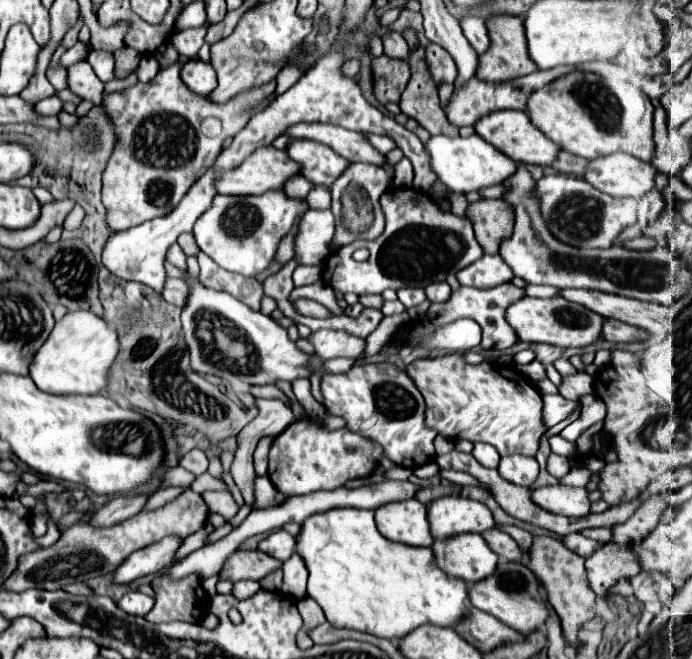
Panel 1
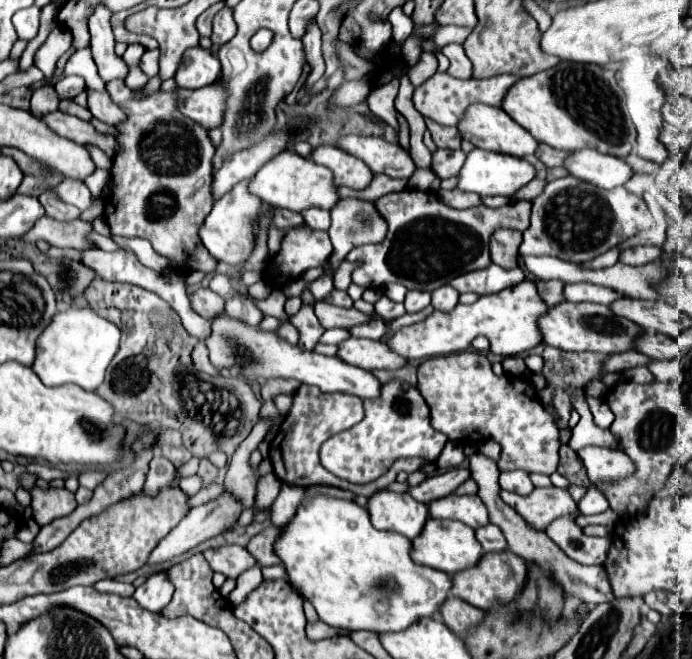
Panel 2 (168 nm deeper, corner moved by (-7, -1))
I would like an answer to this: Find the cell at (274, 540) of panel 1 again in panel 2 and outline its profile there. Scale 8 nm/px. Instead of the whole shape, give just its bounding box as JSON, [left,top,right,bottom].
[246,526,280,566]

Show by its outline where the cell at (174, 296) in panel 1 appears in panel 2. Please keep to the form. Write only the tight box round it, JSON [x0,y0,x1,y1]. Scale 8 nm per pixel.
[190,288,224,320]

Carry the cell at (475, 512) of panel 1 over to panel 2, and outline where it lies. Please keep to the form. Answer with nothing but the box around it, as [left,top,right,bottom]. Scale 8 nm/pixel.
[428,494,488,528]

